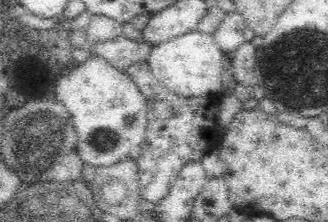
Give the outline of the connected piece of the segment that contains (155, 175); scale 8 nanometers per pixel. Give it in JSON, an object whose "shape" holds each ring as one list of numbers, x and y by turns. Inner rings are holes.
{"shape":[[224,53,222,59,221,89,217,93,203,97,181,97,159,83,145,61,129,65,123,71,137,84,139,91,147,100,147,125,143,143,136,153,139,168,139,191,141,199,152,205,162,200,175,183,181,167,190,162,199,162,210,154,218,141,218,113,221,109,220,93,234,92,236,79,232,66,232,54]]}

